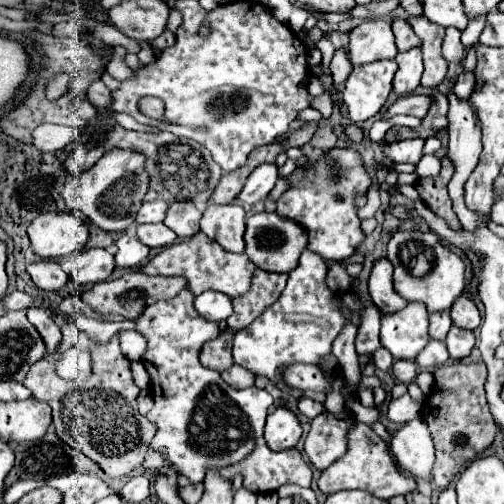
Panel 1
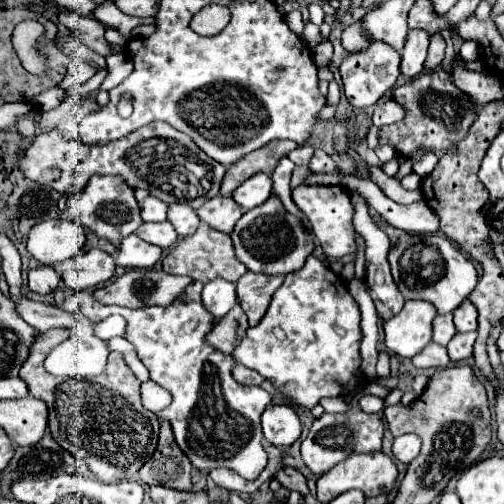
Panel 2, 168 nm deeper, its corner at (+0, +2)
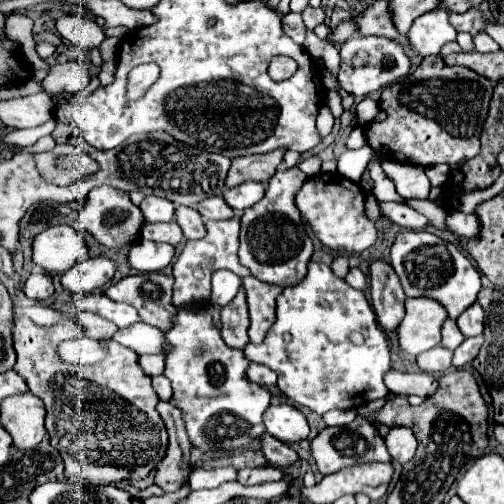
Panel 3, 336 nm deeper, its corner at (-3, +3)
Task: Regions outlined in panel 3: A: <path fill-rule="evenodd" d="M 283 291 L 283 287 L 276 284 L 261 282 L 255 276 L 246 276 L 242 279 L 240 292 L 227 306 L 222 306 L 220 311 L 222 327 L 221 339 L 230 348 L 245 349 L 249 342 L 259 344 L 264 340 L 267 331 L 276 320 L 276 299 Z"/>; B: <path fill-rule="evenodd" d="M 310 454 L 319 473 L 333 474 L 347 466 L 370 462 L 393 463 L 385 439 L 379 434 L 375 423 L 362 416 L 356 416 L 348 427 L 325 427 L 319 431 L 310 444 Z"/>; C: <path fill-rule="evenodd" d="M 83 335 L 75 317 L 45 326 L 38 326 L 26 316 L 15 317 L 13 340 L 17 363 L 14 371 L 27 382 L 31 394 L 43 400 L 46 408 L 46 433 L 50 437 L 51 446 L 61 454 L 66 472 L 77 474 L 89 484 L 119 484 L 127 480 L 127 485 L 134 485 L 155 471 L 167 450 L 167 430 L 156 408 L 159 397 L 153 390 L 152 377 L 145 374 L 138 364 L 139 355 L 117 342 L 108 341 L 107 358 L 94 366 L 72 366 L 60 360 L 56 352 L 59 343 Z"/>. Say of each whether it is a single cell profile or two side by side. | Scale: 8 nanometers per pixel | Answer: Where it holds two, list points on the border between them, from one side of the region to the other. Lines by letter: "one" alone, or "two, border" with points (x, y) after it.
A: two, border (243, 287), (249, 316), (247, 334), (250, 341)
B: one
C: one

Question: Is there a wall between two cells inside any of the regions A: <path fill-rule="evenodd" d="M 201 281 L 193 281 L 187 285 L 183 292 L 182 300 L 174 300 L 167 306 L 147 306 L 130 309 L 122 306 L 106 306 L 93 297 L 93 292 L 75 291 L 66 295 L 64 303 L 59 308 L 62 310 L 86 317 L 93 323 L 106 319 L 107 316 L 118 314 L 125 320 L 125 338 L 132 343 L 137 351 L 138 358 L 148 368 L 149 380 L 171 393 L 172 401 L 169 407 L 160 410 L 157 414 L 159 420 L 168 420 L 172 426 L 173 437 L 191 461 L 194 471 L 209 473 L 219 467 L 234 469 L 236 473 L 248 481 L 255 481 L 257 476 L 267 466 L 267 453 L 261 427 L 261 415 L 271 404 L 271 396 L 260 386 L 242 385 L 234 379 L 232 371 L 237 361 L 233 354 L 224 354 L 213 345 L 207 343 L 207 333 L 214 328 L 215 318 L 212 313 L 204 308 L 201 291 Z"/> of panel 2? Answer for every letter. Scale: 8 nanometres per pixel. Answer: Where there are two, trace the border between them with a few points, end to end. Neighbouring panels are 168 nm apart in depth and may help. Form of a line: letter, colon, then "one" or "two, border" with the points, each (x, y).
A: one

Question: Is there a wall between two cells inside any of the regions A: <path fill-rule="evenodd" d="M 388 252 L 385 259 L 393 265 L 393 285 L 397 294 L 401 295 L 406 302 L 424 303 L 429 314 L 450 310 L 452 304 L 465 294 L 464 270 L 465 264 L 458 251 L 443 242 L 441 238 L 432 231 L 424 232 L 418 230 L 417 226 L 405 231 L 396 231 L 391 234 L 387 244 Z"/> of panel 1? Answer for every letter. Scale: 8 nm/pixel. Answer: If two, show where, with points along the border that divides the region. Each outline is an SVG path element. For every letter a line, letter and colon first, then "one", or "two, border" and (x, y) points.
A: one

